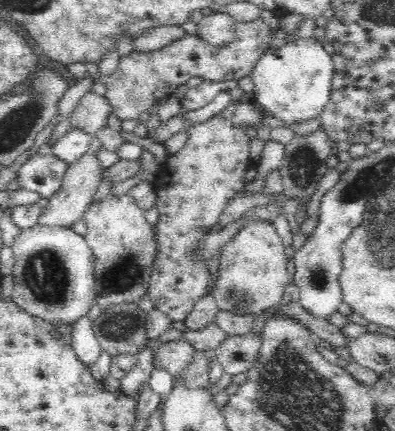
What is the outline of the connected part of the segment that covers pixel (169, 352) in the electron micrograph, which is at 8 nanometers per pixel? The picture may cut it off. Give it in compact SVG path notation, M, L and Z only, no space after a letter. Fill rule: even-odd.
M176 339L162 343L156 353L156 362L158 366L164 367L172 375L176 376L182 368L186 368L194 357L198 355L198 351L184 339Z

